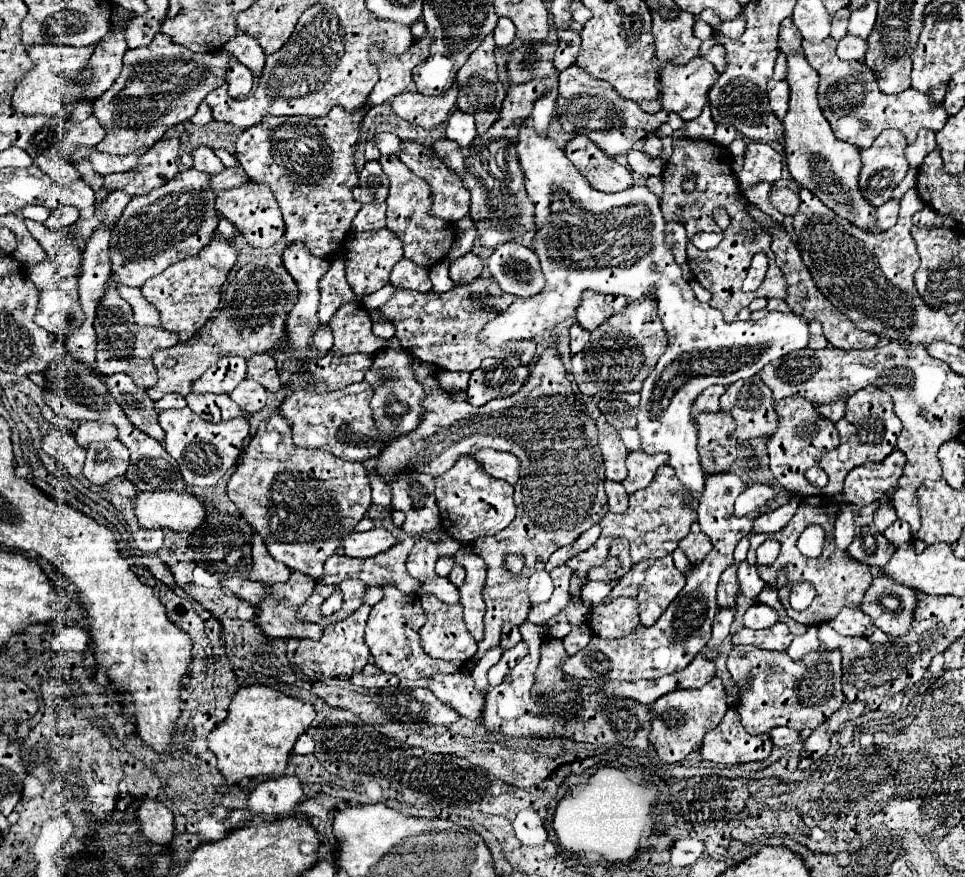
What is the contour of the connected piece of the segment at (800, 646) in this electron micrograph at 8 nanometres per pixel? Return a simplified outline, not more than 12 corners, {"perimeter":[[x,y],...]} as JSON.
{"perimeter":[[808,626],[786,652],[792,660],[820,646],[818,626]]}

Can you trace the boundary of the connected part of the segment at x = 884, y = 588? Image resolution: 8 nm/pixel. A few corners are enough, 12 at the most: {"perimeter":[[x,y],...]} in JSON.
{"perimeter":[[876,576],[862,610],[900,638],[910,628],[916,590]]}

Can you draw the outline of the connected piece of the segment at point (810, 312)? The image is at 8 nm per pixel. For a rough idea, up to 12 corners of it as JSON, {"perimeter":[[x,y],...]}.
{"perimeter":[[756,206],[772,232],[776,264],[788,280],[790,310],[820,322],[836,348],[874,348],[882,340],[856,328],[816,288],[786,230]]}

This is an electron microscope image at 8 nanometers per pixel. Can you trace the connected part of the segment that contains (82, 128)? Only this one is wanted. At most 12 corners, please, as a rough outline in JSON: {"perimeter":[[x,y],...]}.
{"perimeter":[[90,116],[68,128],[62,154],[68,158],[76,146],[96,146],[106,132]]}

